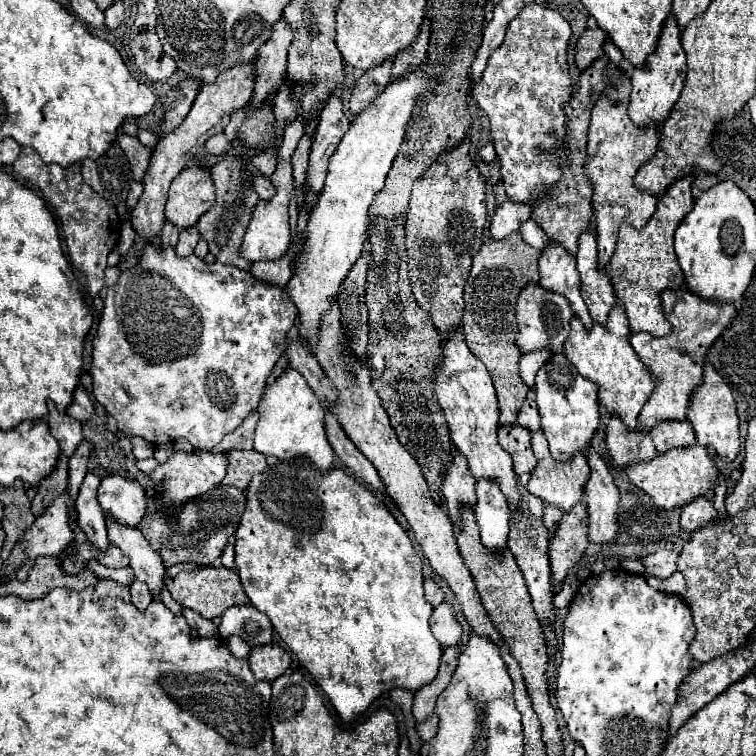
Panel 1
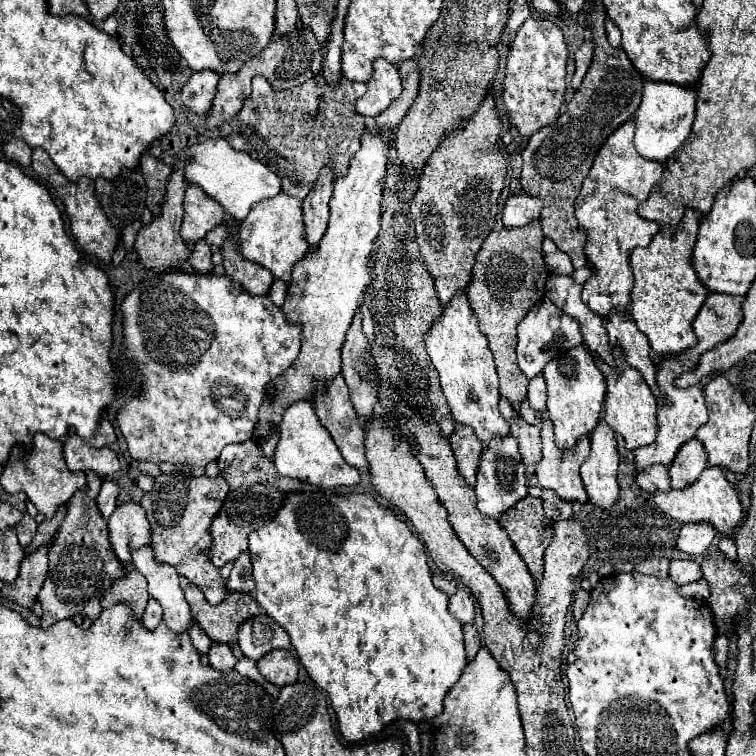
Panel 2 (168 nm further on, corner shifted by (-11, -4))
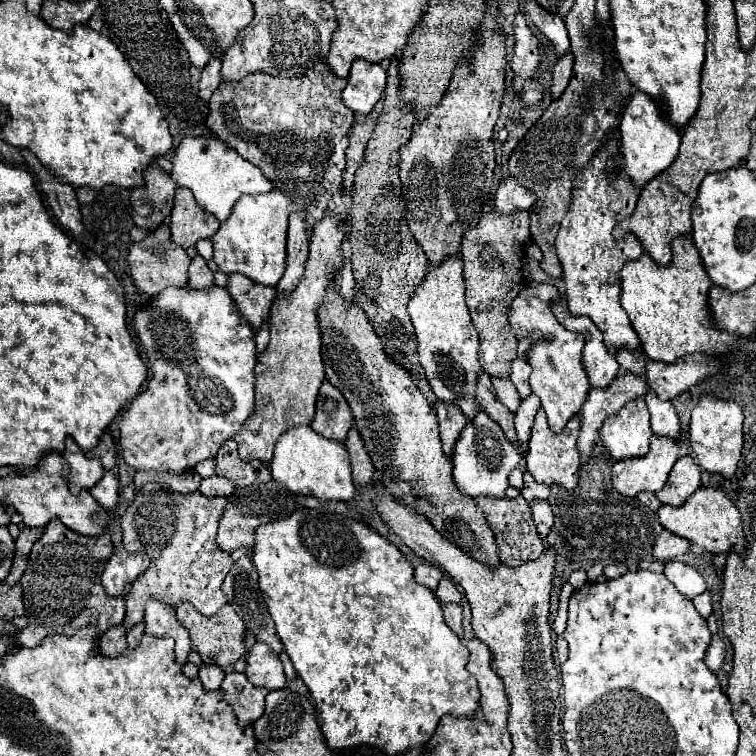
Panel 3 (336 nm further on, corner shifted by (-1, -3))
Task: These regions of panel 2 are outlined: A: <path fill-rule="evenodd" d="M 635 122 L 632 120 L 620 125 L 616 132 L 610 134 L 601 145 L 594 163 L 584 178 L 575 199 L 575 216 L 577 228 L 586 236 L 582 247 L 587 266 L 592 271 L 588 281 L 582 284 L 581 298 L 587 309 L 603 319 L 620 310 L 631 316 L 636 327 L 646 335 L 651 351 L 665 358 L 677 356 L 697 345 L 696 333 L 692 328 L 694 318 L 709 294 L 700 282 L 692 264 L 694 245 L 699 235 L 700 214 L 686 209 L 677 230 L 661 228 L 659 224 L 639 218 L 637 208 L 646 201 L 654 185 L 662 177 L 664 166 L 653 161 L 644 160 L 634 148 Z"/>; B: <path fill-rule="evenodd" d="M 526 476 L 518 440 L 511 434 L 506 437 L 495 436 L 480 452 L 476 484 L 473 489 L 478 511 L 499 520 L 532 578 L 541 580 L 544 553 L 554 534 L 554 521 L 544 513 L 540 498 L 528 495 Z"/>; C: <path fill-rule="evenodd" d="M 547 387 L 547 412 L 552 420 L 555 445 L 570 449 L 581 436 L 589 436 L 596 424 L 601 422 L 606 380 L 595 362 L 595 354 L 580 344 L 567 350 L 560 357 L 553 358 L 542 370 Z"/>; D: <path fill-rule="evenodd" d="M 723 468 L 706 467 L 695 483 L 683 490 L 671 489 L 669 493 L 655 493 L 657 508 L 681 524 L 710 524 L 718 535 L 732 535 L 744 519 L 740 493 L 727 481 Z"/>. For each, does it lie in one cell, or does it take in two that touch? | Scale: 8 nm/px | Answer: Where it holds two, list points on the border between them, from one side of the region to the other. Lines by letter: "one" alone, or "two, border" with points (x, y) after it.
A: two, border (661, 228), (649, 244), (638, 246), (629, 256), (632, 286), (628, 313)
B: two, border (527, 494), (514, 506), (511, 506), (499, 519)
C: one
D: one

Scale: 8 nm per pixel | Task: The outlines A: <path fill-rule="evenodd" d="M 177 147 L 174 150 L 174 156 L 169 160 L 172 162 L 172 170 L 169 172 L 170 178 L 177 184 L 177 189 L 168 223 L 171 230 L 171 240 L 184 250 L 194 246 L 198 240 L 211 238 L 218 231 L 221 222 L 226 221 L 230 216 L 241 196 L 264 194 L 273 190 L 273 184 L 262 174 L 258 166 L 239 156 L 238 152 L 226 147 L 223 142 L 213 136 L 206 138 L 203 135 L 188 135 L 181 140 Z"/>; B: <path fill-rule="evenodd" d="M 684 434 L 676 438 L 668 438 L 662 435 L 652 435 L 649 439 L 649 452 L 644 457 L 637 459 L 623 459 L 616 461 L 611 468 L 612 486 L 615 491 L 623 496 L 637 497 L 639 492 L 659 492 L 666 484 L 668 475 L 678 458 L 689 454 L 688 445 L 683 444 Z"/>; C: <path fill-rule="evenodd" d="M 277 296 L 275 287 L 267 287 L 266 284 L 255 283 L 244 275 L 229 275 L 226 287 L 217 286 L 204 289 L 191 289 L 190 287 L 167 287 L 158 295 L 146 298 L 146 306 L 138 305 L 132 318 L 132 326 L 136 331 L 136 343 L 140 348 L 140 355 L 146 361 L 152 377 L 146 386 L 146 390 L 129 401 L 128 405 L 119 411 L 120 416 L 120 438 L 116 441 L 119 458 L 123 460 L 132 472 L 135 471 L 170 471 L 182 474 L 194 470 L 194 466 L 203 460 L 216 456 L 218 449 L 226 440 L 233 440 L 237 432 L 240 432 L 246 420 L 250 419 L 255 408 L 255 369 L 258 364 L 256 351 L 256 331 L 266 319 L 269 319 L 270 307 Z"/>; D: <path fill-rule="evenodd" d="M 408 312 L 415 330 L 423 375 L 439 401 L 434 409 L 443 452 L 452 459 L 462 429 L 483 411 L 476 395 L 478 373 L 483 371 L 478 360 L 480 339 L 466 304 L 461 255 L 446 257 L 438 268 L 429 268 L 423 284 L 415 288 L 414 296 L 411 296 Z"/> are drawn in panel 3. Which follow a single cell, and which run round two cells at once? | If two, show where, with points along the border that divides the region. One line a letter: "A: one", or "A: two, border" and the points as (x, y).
A: two, border (177, 187), (187, 187), (192, 193), (193, 198), (220, 223)
B: one
C: two, border (226, 287), (225, 289), (233, 299), (235, 306), (255, 331)
D: two, border (439, 402), (443, 401), (457, 405), (469, 420)

